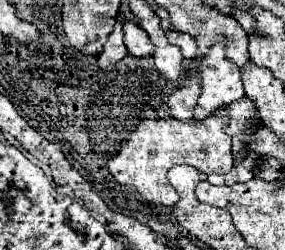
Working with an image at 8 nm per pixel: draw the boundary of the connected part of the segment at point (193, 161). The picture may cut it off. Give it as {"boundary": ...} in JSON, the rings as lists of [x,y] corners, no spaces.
{"boundary":[[[173,116],[171,118],[145,118],[141,120],[135,130],[127,136],[127,140],[121,144],[121,150],[109,158],[109,162],[105,164],[105,168],[113,174],[113,178],[119,184],[129,184],[133,186],[145,200],[155,202],[155,204],[163,204],[163,206],[173,206],[177,202],[177,192],[173,190],[173,186],[167,180],[167,170],[175,164],[189,164],[195,166],[197,170],[203,170],[205,174],[227,174],[233,166],[233,156],[231,156],[231,138],[225,134],[223,126],[225,126],[227,118],[225,116],[211,116],[205,122],[177,122]]]}

